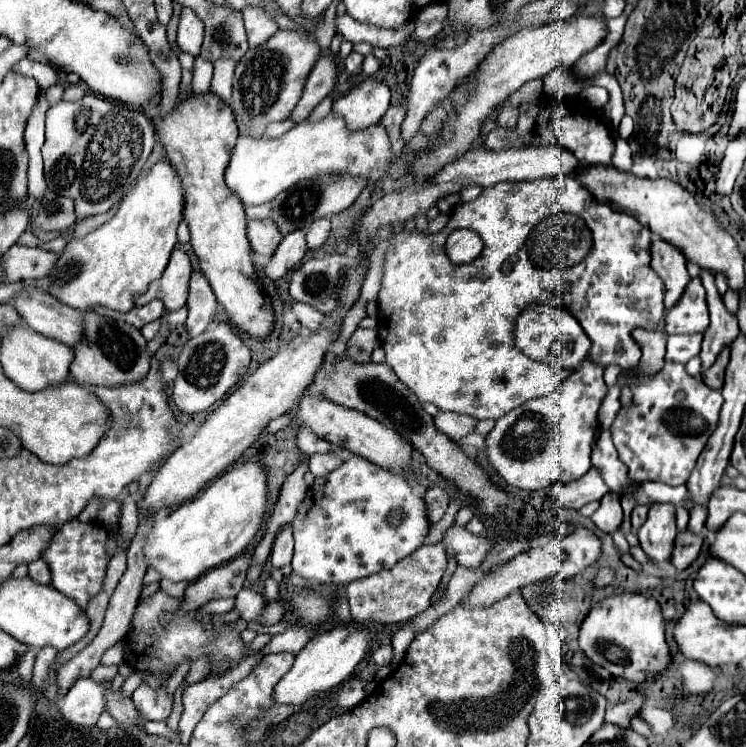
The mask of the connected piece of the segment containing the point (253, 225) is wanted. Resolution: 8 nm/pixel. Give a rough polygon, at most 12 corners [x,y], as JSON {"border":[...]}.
{"border":[[248,219],[252,249],[270,257],[282,239],[272,219]]}

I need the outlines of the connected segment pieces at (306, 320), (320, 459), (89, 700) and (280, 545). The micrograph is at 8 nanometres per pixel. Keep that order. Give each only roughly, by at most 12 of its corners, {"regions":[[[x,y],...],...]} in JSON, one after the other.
{"regions":[[[294,303],[298,321],[318,331],[326,315],[306,303]],[[334,453],[312,455],[310,471],[326,477],[342,465]],[[78,679],[58,709],[64,719],[94,727],[106,707],[106,687]],[[286,525],[272,547],[270,561],[282,569],[292,561],[292,527]]]}

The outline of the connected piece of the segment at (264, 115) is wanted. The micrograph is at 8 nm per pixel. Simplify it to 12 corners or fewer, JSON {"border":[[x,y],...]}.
{"border":[[278,31],[236,63],[232,111],[264,139],[296,107],[320,57]]}

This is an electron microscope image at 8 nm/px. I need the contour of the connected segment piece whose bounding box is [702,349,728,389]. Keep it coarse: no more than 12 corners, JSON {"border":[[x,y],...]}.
{"border":[[728,349],[718,355],[716,363],[702,373],[712,389],[722,389]]}

